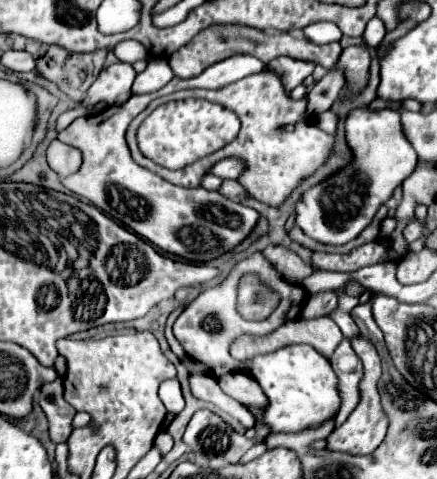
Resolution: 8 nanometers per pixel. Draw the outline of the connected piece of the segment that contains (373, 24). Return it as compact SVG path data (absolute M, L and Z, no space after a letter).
M374 17L368 25L366 31L362 33L362 43L368 47L378 47L382 43L382 37L386 35L386 29L378 17Z

